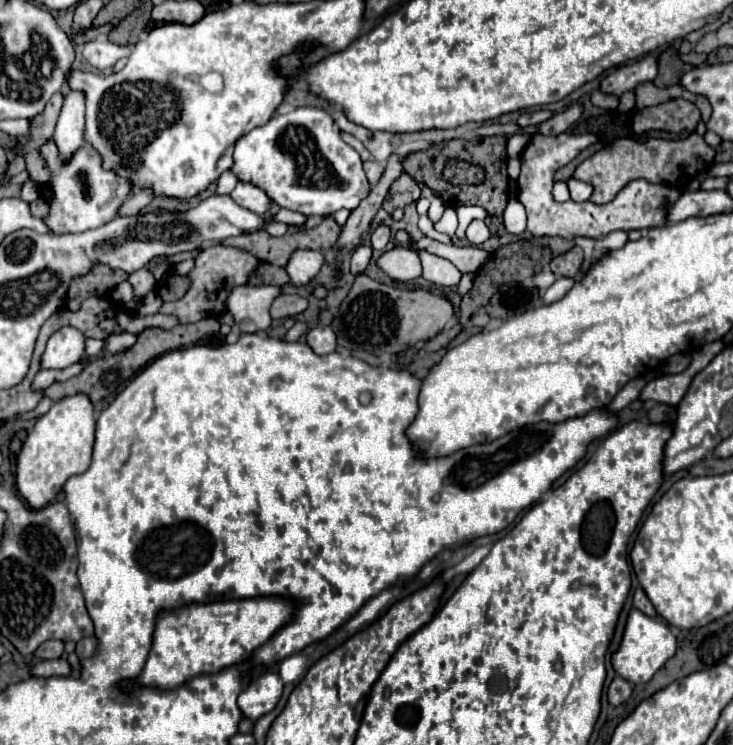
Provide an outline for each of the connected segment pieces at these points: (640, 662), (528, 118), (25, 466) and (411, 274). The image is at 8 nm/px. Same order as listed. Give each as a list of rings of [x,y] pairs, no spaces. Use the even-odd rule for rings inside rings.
[[[631,609],[629,617],[627,617],[623,641],[617,649],[617,653],[613,655],[611,663],[613,663],[613,669],[623,679],[627,679],[631,683],[647,683],[673,657],[675,651],[677,651],[677,639],[663,621],[651,619],[651,617],[643,615],[641,611]]]
[[[535,111],[535,113],[523,113],[519,119],[517,119],[517,123],[519,125],[539,125],[539,123],[543,123],[545,119],[549,119],[553,113],[551,111]]]
[[[73,395],[55,401],[51,409],[37,419],[33,431],[27,435],[21,453],[15,461],[15,487],[31,509],[41,509],[51,503],[65,481],[81,475],[91,465],[91,451],[95,441],[93,405],[87,395]]]
[[[395,247],[391,251],[385,251],[377,259],[377,265],[379,265],[379,269],[383,269],[395,281],[411,281],[411,279],[421,275],[419,255],[411,249]]]

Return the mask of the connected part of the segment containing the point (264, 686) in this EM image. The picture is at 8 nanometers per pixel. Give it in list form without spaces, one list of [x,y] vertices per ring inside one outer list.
[[[263,671],[251,677],[251,681],[243,687],[237,705],[247,719],[257,721],[259,717],[275,709],[283,689],[284,683],[277,671]]]

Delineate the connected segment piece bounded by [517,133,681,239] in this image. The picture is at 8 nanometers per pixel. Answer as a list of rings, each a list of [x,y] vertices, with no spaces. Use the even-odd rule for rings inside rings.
[[[561,133],[557,137],[545,137],[535,135],[525,151],[521,153],[521,175],[519,175],[519,189],[517,199],[527,209],[527,229],[541,237],[541,235],[559,235],[565,239],[575,237],[605,237],[611,231],[631,231],[631,229],[653,229],[667,225],[667,211],[673,207],[673,203],[681,197],[681,191],[665,187],[665,185],[653,185],[643,179],[637,179],[629,183],[625,189],[621,189],[619,197],[615,197],[611,203],[595,205],[595,203],[555,203],[551,197],[553,189],[553,173],[569,163],[569,159],[575,159],[583,149],[597,143],[597,135],[583,133],[583,135],[567,135]]]

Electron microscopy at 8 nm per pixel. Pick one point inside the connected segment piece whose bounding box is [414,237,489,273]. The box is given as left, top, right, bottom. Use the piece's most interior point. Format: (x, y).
(469, 259)

